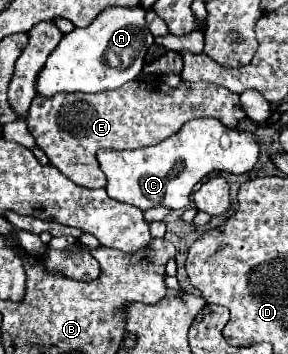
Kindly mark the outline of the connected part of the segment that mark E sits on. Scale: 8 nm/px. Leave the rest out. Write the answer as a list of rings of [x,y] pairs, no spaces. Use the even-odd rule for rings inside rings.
[[[131,80],[125,82],[117,90],[105,90],[97,94],[57,94],[57,98],[41,98],[35,96],[31,102],[31,110],[27,116],[29,132],[33,134],[37,146],[47,154],[49,162],[65,174],[69,180],[73,180],[79,186],[85,188],[101,188],[103,178],[97,162],[97,152],[101,148],[105,150],[135,150],[143,146],[153,146],[167,136],[175,134],[187,120],[211,116],[221,120],[229,128],[237,128],[239,122],[245,118],[245,110],[239,102],[239,94],[233,94],[217,84],[207,82],[181,82],[177,88],[169,88],[163,82],[139,82]]]

